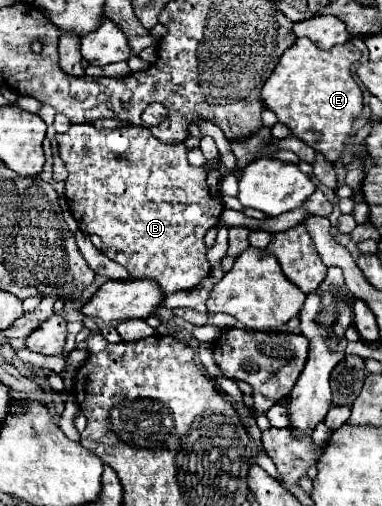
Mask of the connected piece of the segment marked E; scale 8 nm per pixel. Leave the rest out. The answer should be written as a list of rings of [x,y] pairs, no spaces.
[[[301,37],[279,57],[279,63],[261,89],[263,105],[277,115],[279,123],[289,127],[297,139],[309,143],[329,163],[339,159],[353,119],[363,109],[361,89],[351,75],[351,65],[359,57],[361,53],[349,41],[321,51],[309,39]]]

